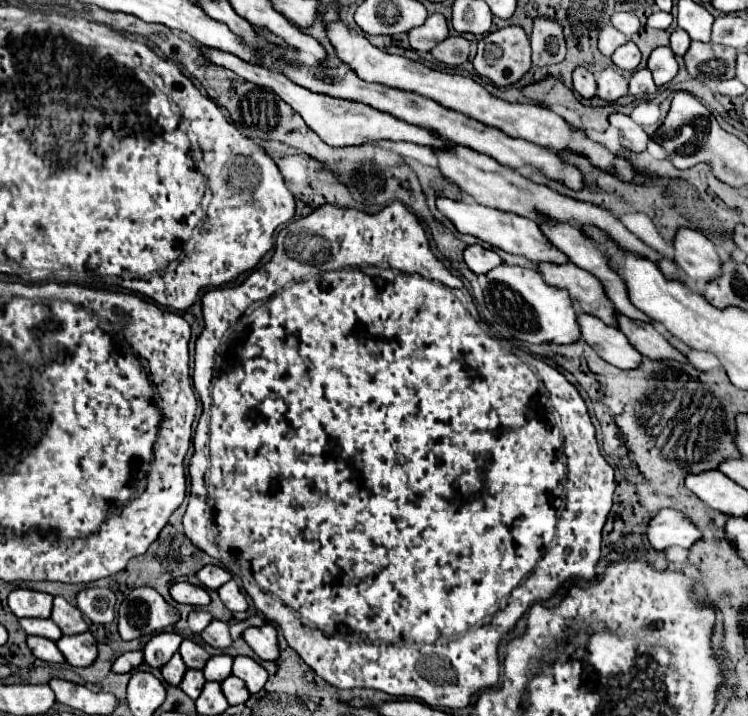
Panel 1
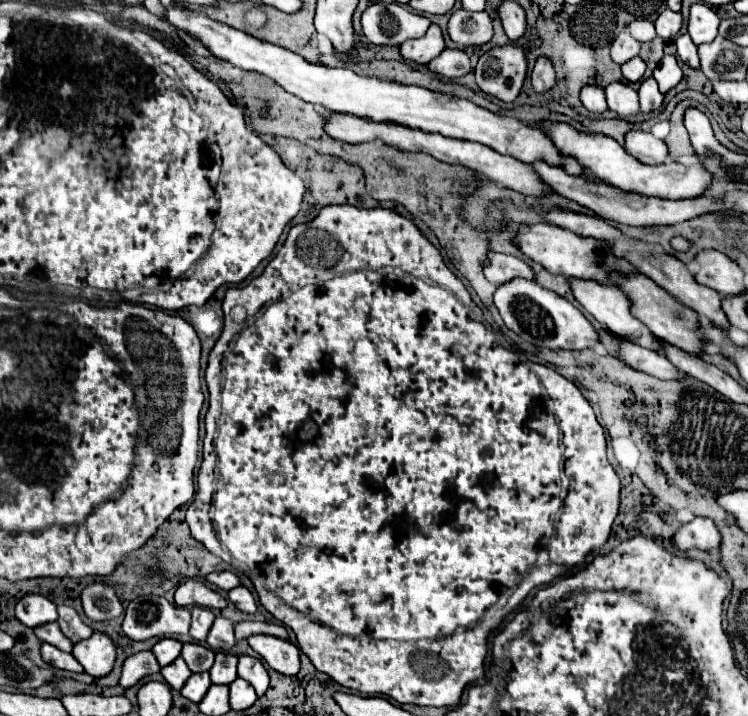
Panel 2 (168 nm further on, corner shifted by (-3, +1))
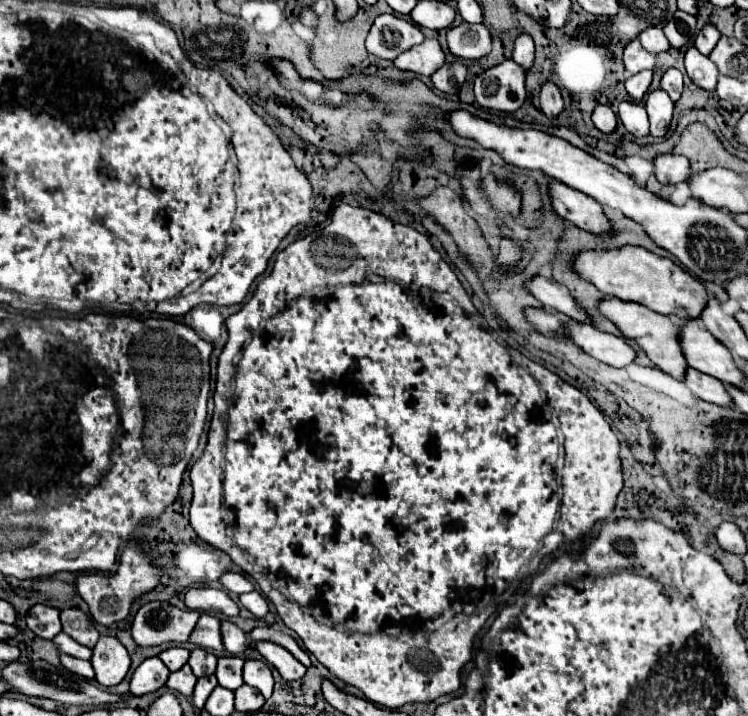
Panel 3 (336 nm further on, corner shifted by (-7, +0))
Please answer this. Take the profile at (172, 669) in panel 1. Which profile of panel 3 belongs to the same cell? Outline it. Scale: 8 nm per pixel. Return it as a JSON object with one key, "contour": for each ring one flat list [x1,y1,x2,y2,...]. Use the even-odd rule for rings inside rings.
{"contour":[[188,664,182,666,182,668,176,670,176,672,170,672,168,682,166,682,166,686,168,686,170,690,176,690,176,692,180,692,180,694,184,694,184,696,190,696,190,694,192,694,194,684,196,684,196,676,192,674,192,668,190,668]]}

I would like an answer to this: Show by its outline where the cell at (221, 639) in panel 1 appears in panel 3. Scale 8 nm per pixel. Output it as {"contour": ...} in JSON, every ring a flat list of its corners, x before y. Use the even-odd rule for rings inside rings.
{"contour":[[222,620,222,644,230,654,240,654,248,646,248,636,230,620]]}

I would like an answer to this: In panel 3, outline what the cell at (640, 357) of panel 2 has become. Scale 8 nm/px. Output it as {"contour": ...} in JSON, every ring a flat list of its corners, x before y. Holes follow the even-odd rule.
{"contour":[[688,368,684,378,682,378,682,384,702,400,708,400,708,402,718,404,718,406,732,406,732,400,726,394,724,384,708,374,702,374,700,370]]}

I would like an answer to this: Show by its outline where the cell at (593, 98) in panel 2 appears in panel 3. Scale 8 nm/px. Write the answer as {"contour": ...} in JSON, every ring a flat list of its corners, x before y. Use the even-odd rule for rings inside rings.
{"contour":[[596,104,594,112,592,112,592,122,598,130,602,132,612,132,616,128,616,114,612,112,610,106,604,104]]}

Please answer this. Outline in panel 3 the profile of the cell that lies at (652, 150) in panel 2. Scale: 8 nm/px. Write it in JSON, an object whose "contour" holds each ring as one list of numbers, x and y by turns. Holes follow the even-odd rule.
{"contour":[[658,154,652,160,654,174,662,184,678,184,686,182,690,172,690,164,680,154]]}

